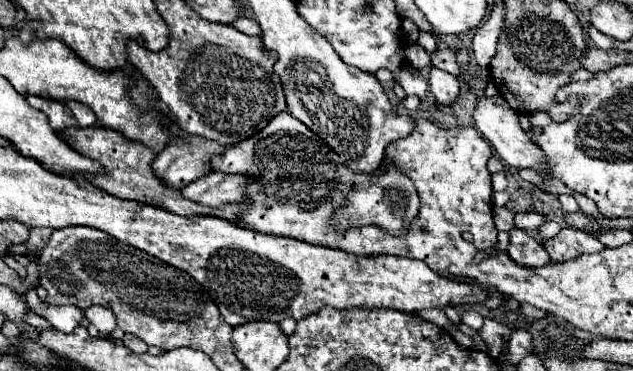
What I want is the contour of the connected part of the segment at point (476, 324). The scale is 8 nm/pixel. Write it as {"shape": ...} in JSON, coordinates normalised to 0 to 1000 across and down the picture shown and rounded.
{"shape":[[[735,836],[727,854],[731,871],[749,889],[758,889],[765,876],[765,857],[747,836]]]}

